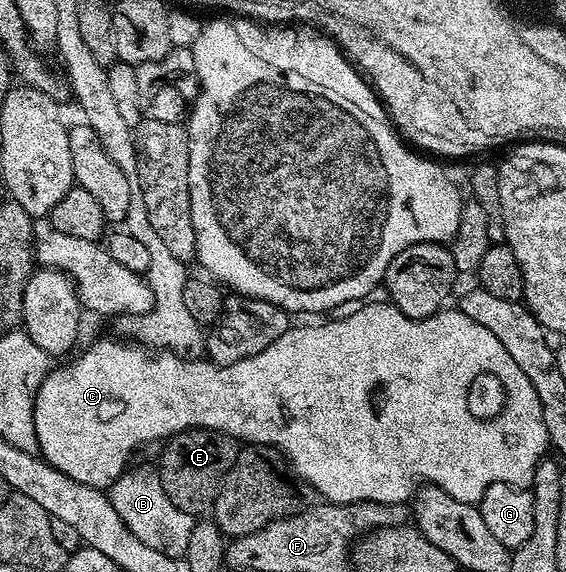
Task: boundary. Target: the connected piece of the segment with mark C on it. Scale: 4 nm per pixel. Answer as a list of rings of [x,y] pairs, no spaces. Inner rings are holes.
[[[377,301],[367,304],[364,309],[351,314],[350,317],[329,318],[328,323],[316,323],[313,327],[289,326],[288,331],[282,333],[282,337],[278,337],[276,343],[266,345],[262,353],[254,353],[254,357],[234,361],[234,365],[229,367],[217,367],[207,358],[185,357],[171,351],[150,353],[149,348],[139,342],[136,344],[123,343],[120,339],[100,339],[97,343],[90,344],[81,355],[73,354],[65,367],[53,366],[52,370],[40,379],[32,416],[39,454],[45,463],[49,463],[66,477],[87,487],[107,489],[126,470],[130,463],[128,458],[143,443],[152,443],[155,439],[167,441],[182,431],[203,429],[220,431],[223,435],[232,436],[241,444],[255,445],[261,449],[272,449],[272,446],[276,446],[288,458],[293,471],[291,474],[299,482],[314,488],[321,500],[330,503],[408,503],[410,492],[413,490],[412,479],[421,479],[421,484],[438,486],[458,501],[479,504],[482,493],[486,493],[486,489],[495,483],[513,483],[516,487],[531,484],[540,460],[549,454],[550,444],[546,433],[546,421],[542,421],[542,405],[538,401],[538,393],[534,393],[530,377],[526,377],[526,373],[518,369],[514,357],[506,353],[506,345],[502,345],[502,341],[498,341],[498,337],[494,337],[490,329],[478,325],[474,317],[466,317],[466,313],[459,309],[448,310],[441,309],[425,319],[408,319],[392,302]]]

